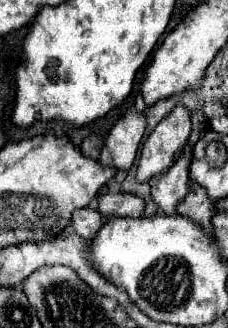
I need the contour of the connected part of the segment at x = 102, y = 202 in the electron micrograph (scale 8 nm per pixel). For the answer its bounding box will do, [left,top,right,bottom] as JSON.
[97,190,145,216]

